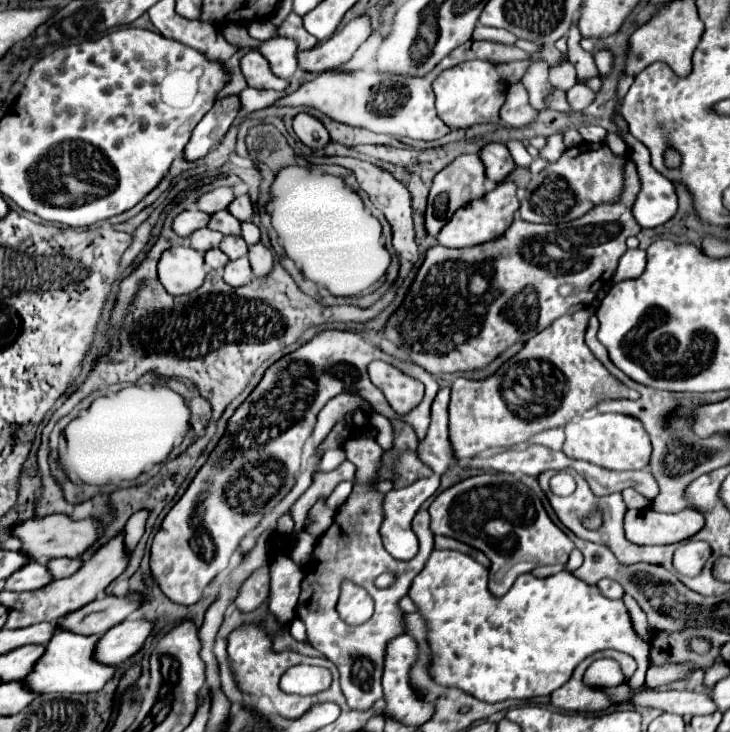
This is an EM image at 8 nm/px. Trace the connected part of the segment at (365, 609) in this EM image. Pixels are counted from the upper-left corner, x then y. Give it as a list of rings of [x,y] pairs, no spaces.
[[[344,583],[336,609],[346,623],[356,625],[356,623],[364,623],[372,617],[374,603],[362,587],[358,587],[354,583]]]

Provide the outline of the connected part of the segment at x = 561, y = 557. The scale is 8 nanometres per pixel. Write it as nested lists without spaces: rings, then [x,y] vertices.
[[[476,475],[442,491],[430,505],[434,535],[446,535],[480,549],[490,559],[490,591],[504,595],[522,573],[540,565],[566,565],[574,543],[552,523],[538,495],[514,475]]]

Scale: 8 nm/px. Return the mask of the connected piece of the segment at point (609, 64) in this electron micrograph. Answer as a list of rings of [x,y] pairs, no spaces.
[[[600,49],[598,53],[594,53],[594,59],[596,59],[596,65],[600,69],[600,75],[608,77],[612,73],[612,67],[614,67],[614,53],[610,49]]]

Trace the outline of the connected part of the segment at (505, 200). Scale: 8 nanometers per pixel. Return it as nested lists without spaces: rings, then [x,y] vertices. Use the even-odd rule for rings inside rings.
[[[504,181],[494,191],[486,193],[482,199],[468,203],[468,207],[460,207],[460,211],[456,211],[454,217],[438,233],[438,241],[440,245],[446,245],[446,247],[474,247],[474,245],[492,241],[510,227],[516,209],[518,209],[516,185],[512,181]]]

